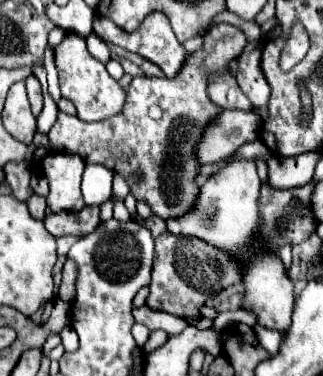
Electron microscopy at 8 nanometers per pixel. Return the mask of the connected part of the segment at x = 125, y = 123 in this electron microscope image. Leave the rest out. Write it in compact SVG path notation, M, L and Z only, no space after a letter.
M232 24L212 26L204 36L204 48L190 56L190 62L184 64L184 68L180 70L176 78L170 80L167 77L134 77L128 88L128 100L120 114L100 122L82 122L78 116L58 112L58 118L48 132L50 148L54 152L60 152L60 150L78 152L88 164L102 164L122 174L130 186L132 196L136 200L146 200L150 208L154 210L154 214L164 220L180 218L188 214L194 208L200 194L200 186L196 184L196 178L200 174L200 162L196 160L196 146L202 142L204 128L222 112L222 108L218 108L208 96L208 78L212 76L212 72L222 74L228 62L240 56L244 46L246 46L246 36Z

